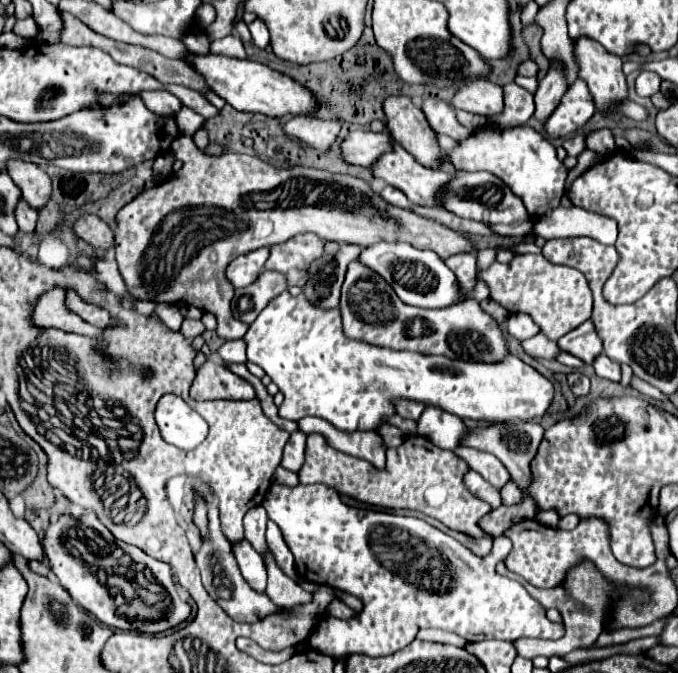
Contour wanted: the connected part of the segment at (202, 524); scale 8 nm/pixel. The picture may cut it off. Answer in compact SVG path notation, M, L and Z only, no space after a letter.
M197 498L197 506L195 506L195 524L201 530L201 534L207 534L207 504Z

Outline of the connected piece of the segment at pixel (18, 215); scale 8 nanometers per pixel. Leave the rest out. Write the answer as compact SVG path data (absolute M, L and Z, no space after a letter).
M19 198L17 206L15 206L15 220L21 232L35 232L35 224L37 224L37 210L33 210L23 198Z

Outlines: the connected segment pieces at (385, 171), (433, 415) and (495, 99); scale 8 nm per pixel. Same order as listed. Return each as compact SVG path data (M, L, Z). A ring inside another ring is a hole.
M393 142L393 150L391 152L385 152L381 154L373 164L371 164L371 172L375 178L383 178L387 184L399 188L407 198L409 202L413 204L421 204L421 206L439 206L435 196L437 192L447 184L449 176L453 176L453 172L449 168L443 168L441 172L435 170L435 168L427 168L427 166L421 166L405 148L401 148L401 144Z
M435 406L425 408L417 426L417 434L423 434L427 440L435 442L439 448L445 450L457 448L463 432L465 432L465 424L458 416L447 414L445 410L441 412Z
M487 78L465 82L453 94L451 106L457 110L481 114L481 116L499 114L503 110L503 88L489 82Z

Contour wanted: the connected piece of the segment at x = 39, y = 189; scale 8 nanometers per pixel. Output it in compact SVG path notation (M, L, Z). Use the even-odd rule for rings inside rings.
M7 160L7 172L11 180L19 186L21 196L33 206L41 208L49 200L51 180L43 168L25 160Z

